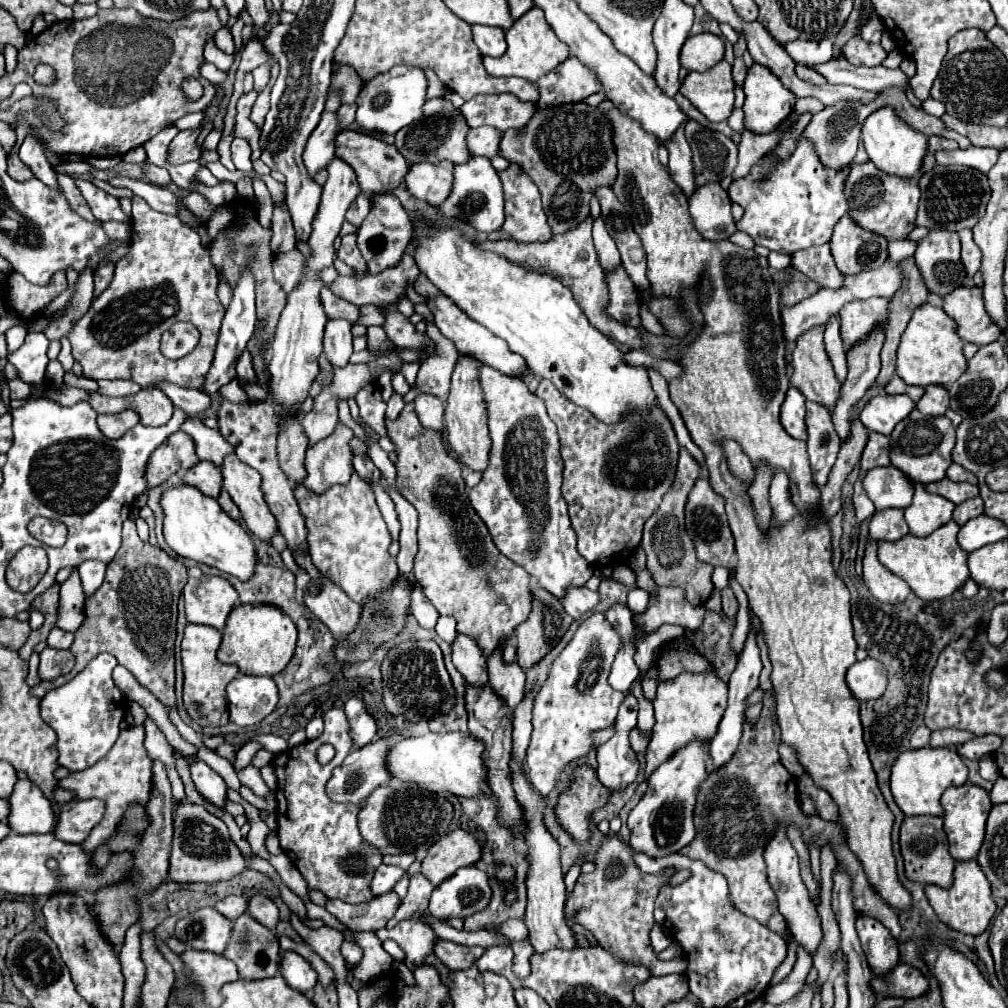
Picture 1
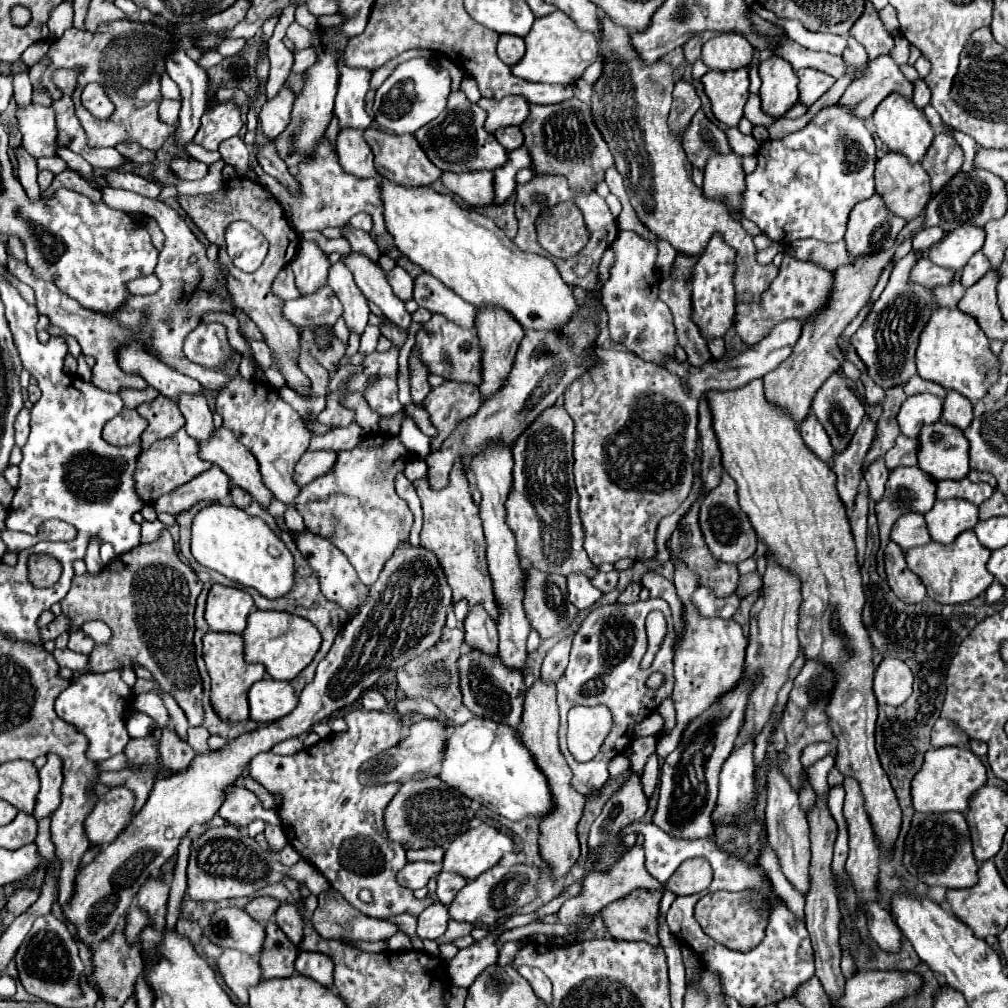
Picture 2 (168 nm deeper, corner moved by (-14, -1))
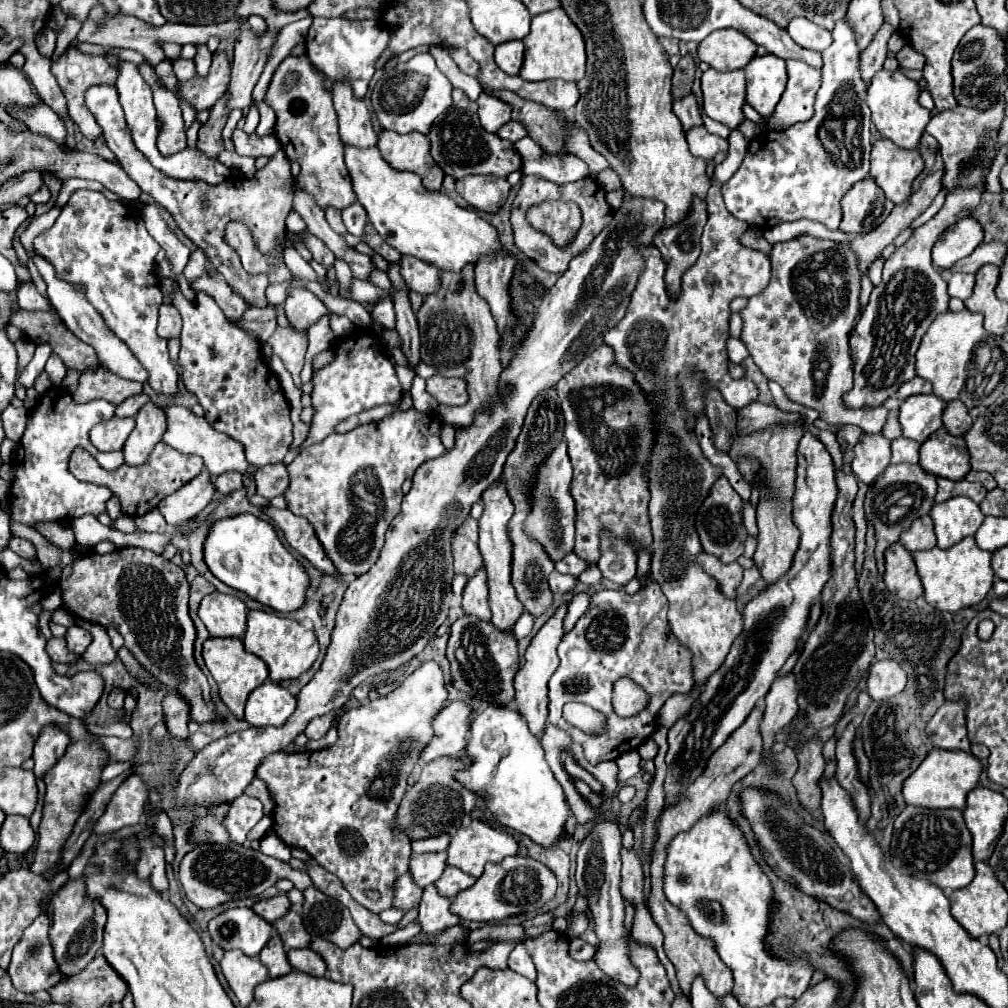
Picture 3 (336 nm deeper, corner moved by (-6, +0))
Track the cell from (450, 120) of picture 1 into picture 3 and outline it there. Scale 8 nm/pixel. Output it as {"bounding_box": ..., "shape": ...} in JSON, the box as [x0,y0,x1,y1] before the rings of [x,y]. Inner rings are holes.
{"bounding_box":[427,90,521,178],"shape":[[[453,90],[453,106],[433,124],[431,132],[427,134],[431,140],[431,156],[435,162],[443,168],[445,174],[453,178],[463,178],[469,174],[491,174],[491,176],[503,176],[507,178],[511,172],[521,170],[521,156],[515,152],[515,146],[507,140],[501,140],[497,134],[489,134],[481,124],[477,116],[477,104],[471,102],[463,90]]]}

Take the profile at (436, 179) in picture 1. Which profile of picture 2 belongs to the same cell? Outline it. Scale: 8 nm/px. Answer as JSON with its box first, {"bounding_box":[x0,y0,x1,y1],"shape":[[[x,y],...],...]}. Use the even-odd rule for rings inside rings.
{"bounding_box":[441,173,493,207],"shape":[[[443,173],[441,183],[471,207],[485,207],[493,199],[493,173]]]}

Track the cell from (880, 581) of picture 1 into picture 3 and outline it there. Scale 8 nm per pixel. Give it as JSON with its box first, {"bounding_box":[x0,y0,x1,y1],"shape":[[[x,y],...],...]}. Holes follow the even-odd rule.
{"bounding_box":[885,544,923,600],"shape":[[[893,544],[885,552],[885,586],[901,600],[917,600],[923,596],[923,584],[917,574],[913,556],[901,544]]]}

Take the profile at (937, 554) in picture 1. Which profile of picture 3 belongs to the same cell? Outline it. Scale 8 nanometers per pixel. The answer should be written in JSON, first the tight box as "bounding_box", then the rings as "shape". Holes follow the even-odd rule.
{"bounding_box":[913,536,993,612],"shape":[[[967,536],[963,542],[941,550],[941,548],[931,548],[931,550],[921,550],[913,554],[917,572],[921,576],[923,588],[925,588],[925,600],[939,608],[941,612],[959,612],[963,608],[977,606],[987,592],[993,586],[993,568],[991,568],[991,552],[985,552],[977,548],[975,538]]]}

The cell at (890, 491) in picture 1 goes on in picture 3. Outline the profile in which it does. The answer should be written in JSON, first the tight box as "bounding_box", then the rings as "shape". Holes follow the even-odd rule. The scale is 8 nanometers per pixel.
{"bounding_box":[865,464,937,574],"shape":[[[891,464],[883,476],[879,476],[879,480],[875,480],[875,484],[869,486],[869,492],[865,496],[865,516],[867,520],[871,520],[871,524],[875,526],[875,538],[877,538],[877,548],[875,548],[875,556],[877,556],[877,568],[879,574],[883,574],[885,570],[885,548],[889,548],[891,544],[899,542],[899,536],[903,530],[907,530],[911,526],[913,520],[929,514],[929,510],[933,508],[933,498],[937,492],[937,476],[931,476],[927,472],[923,472],[923,468],[919,468],[919,464]],[[897,506],[903,508],[905,514],[899,520],[891,520],[889,518],[889,510]]]}

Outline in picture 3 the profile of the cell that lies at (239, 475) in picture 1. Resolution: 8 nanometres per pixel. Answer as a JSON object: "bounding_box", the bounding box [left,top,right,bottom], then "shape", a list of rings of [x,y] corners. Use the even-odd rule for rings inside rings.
{"bounding_box":[163,404,247,476],"shape":[[[167,404],[167,406],[163,406],[163,412],[165,412],[165,418],[167,418],[167,430],[163,434],[163,442],[173,446],[177,452],[201,456],[203,464],[207,466],[211,476],[219,476],[219,474],[229,472],[229,470],[237,470],[237,472],[243,474],[247,470],[247,460],[245,460],[245,454],[243,454],[243,446],[237,440],[229,438],[227,434],[221,434],[221,432],[213,430],[205,418],[195,416],[191,410],[187,410],[183,406]]]}

